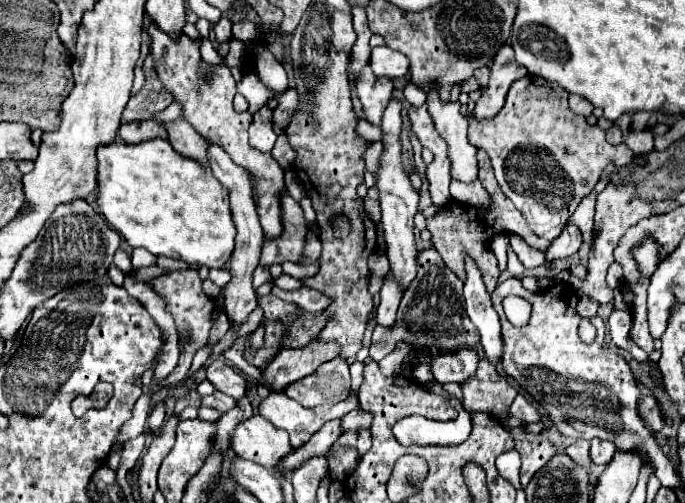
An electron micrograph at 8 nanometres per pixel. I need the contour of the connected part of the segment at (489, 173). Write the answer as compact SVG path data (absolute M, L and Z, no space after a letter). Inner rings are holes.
M479 151L477 153L479 157L479 181L483 183L483 187L489 191L489 195L493 197L493 207L491 209L477 209L477 207L471 207L471 205L463 205L463 203L449 203L445 205L435 217L427 219L427 229L433 233L433 247L441 253L445 265L459 277L463 279L463 249L467 249L467 253L471 253L471 257L477 261L479 265L479 271L483 275L483 281L487 285L487 291L491 293L498 285L498 279L500 272L498 272L498 266L495 266L495 255L487 249L487 241L495 235L495 233L501 233L501 231L507 231L507 233L517 233L521 235L531 247L537 247L537 249L547 249L551 243L547 239L541 239L537 237L535 233L529 231L527 223L523 221L521 213L511 205L511 201L503 195L503 191L499 189L497 181L495 181L495 175L493 175L493 169L491 169L491 161L487 157L487 153Z

